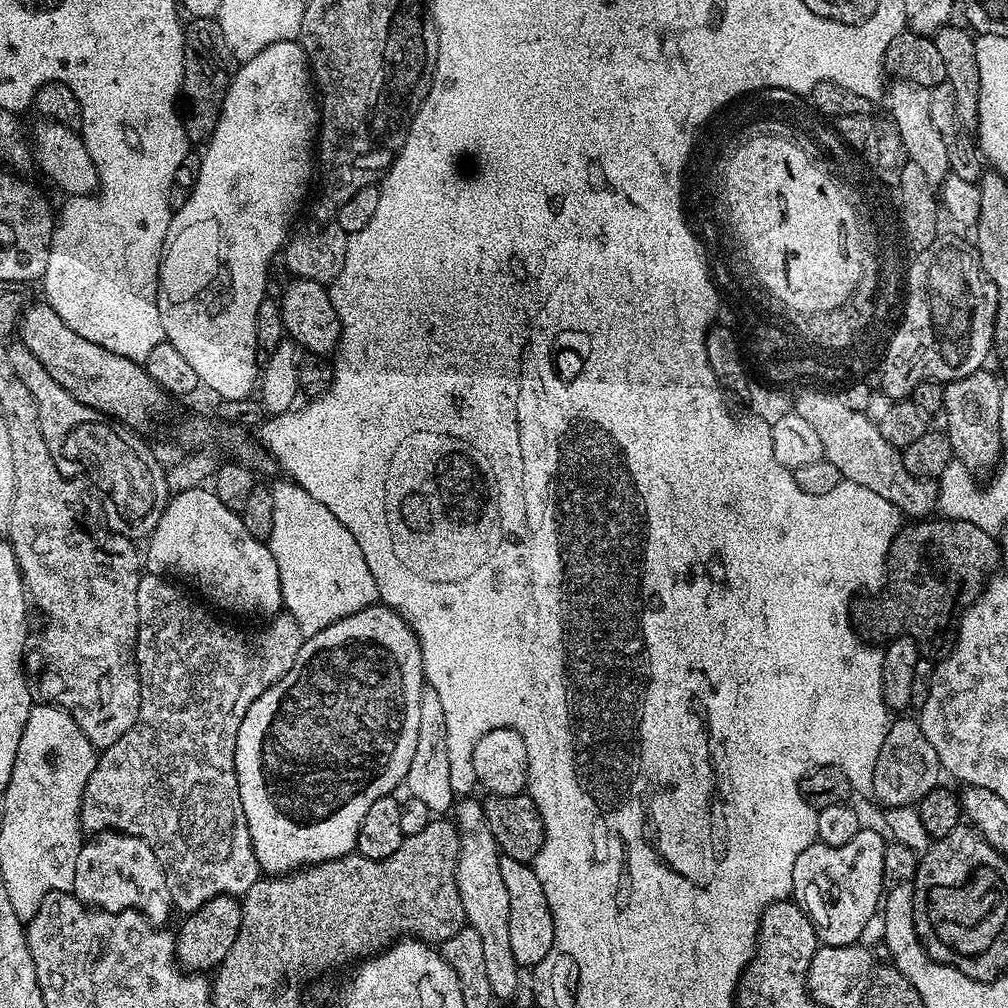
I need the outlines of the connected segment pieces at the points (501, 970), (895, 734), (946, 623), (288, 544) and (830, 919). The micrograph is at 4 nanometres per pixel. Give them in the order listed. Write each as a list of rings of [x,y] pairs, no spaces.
[[[461,799],[454,808],[454,823],[460,831],[460,849],[456,863],[458,894],[462,898],[467,927],[478,930],[478,938],[482,938],[486,975],[493,997],[497,1001],[512,1000],[520,988],[522,968],[517,964],[514,949],[510,946],[510,897],[500,873],[502,853],[494,842],[494,834],[490,834],[483,803],[479,799],[472,799]]]
[[[904,718],[893,719],[886,734],[886,742],[882,742],[882,750],[878,750],[878,762],[874,762],[874,786],[871,795],[877,796],[884,803],[885,809],[915,806],[941,783],[942,769],[938,754],[934,754],[934,746],[926,742],[926,734],[922,734],[915,719],[900,719]]]
[[[924,518],[901,527],[888,551],[886,587],[879,593],[880,605],[876,608],[876,624],[889,637],[909,636],[911,640],[925,642],[932,640],[957,623],[961,611],[973,604],[984,591],[990,574],[997,571],[1001,563],[998,540],[993,533],[974,526],[974,522],[962,522],[939,518]]]
[[[280,478],[276,485],[271,485],[270,491],[274,498],[274,526],[266,543],[278,568],[283,611],[298,622],[301,637],[318,634],[326,626],[377,603],[378,586],[374,582],[374,574],[370,574],[370,566],[366,566],[366,558],[362,558],[362,549],[358,542],[354,542],[354,534],[350,534],[350,530],[346,530],[346,526],[342,526],[326,506],[322,506],[322,502],[310,498],[306,490],[291,480]]]
[[[864,826],[858,834],[854,834],[854,838],[850,838],[850,842],[842,846],[812,842],[806,850],[802,850],[802,854],[798,854],[794,862],[792,896],[810,918],[821,945],[857,943],[860,935],[867,930],[872,915],[875,912],[877,915],[886,888],[884,859],[888,849],[885,833],[880,832]]]

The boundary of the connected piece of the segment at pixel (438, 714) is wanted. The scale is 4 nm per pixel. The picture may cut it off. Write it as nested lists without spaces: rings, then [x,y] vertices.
[[[427,686],[422,690],[422,702],[418,702],[418,711],[418,746],[414,750],[414,758],[406,777],[407,795],[423,802],[429,813],[444,814],[454,804],[454,794],[450,790],[450,761],[446,755],[450,746],[450,713],[444,709],[443,695]]]

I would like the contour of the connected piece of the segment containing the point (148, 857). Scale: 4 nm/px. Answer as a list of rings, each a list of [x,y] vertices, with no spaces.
[[[101,832],[85,839],[80,846],[78,862],[74,862],[72,895],[82,903],[104,912],[134,910],[141,912],[151,924],[167,925],[174,913],[166,874],[150,846],[142,838],[125,832]]]

